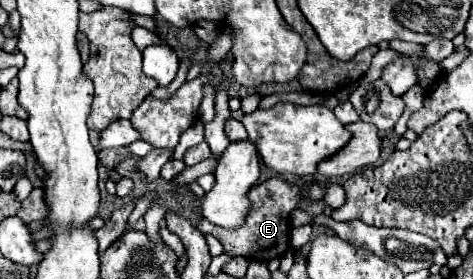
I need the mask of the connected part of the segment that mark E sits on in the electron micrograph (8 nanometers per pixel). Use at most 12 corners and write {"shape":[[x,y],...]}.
{"shape":[[280,176],[250,190],[242,226],[202,218],[230,256],[268,262],[290,248],[290,214],[304,200]]}

